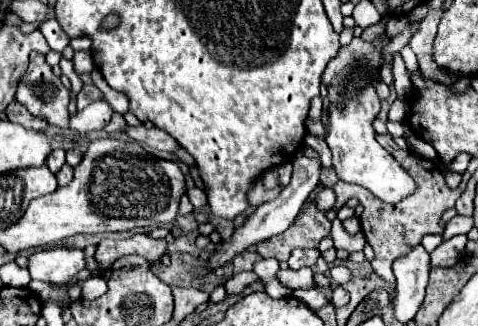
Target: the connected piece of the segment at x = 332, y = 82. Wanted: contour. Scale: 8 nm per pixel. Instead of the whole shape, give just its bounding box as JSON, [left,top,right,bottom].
[322,38,416,202]

